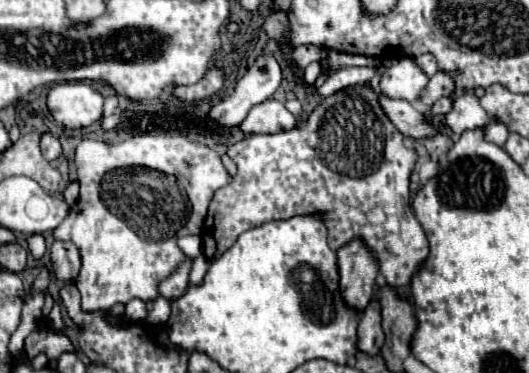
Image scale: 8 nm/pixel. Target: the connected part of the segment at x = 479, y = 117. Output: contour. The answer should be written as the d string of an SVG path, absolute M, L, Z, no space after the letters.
M465 93L463 97L455 99L453 111L447 113L445 119L455 135L461 135L469 129L479 129L489 123L485 109L481 109L479 99L473 93Z

